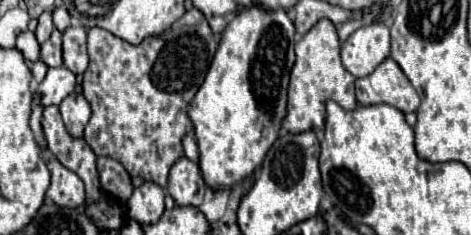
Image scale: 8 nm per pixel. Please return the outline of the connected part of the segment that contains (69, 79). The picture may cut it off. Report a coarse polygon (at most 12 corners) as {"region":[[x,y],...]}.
{"region":[[49,69],[35,103],[59,105],[75,91],[75,73]]}

